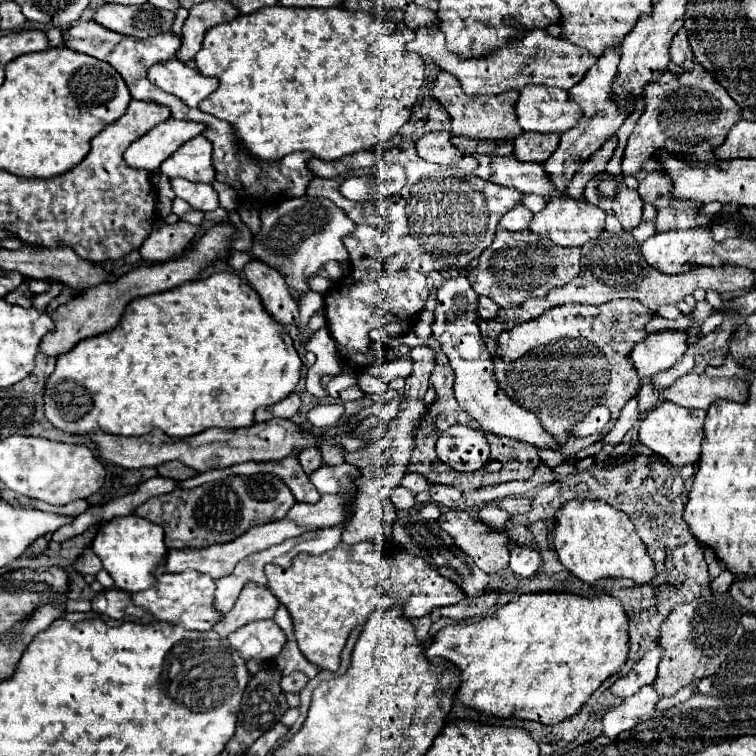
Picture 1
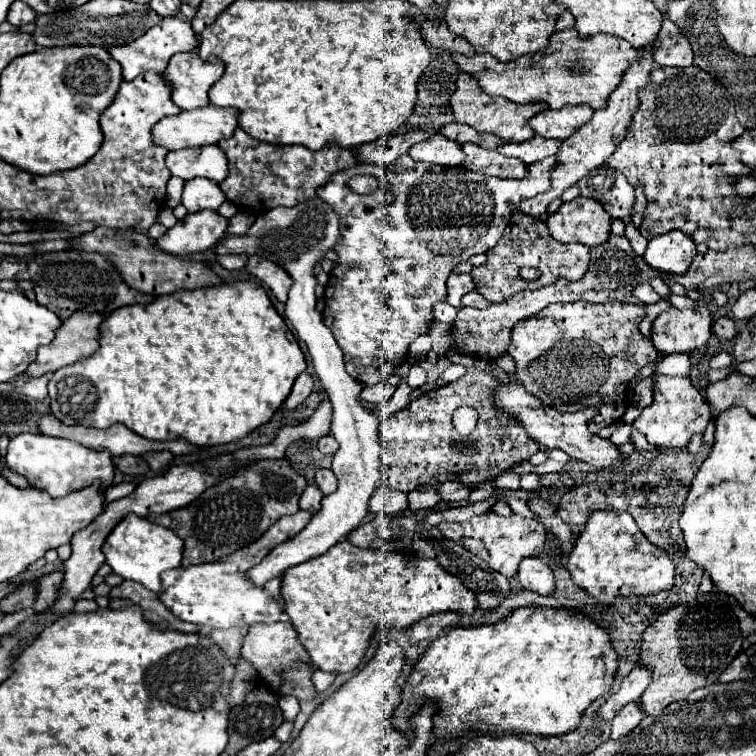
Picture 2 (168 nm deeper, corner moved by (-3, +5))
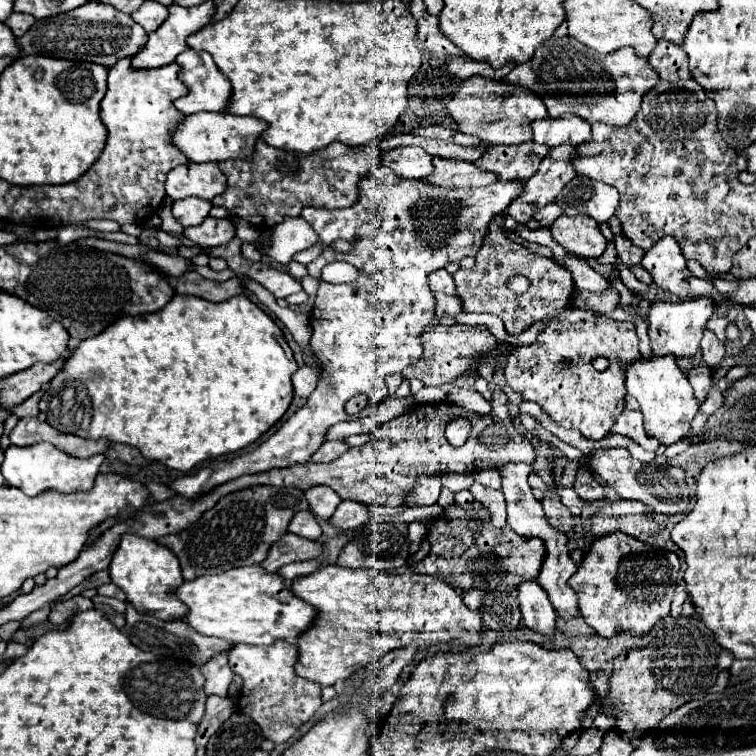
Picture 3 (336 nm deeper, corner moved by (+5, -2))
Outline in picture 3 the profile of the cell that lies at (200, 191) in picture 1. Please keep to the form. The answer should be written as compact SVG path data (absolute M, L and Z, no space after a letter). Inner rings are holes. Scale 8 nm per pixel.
M189 197L189 199L179 199L173 201L173 217L183 225L183 227L193 227L199 225L211 211L211 203L209 201L201 201L197 197Z

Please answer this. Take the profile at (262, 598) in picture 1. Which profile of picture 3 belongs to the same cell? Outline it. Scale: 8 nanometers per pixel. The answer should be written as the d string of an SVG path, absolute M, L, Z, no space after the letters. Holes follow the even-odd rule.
M221 653L215 659L211 659L209 663L205 663L201 667L201 673L205 677L205 693L207 695L219 695L225 697L227 695L227 687L233 679L233 671L227 663L227 655Z

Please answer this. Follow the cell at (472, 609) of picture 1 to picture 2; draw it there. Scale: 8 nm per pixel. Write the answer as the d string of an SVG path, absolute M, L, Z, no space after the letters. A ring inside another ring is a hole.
M439 612L431 614L419 622L413 624L411 628L411 642L421 642L425 638L437 638L441 630L449 628L451 624L457 624L461 618L459 612Z

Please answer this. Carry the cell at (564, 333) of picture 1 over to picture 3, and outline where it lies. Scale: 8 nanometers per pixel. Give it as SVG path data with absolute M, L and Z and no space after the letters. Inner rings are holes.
M565 309L561 311L561 321L551 323L543 333L539 333L537 341L533 345L523 345L513 349L513 353L505 361L503 375L515 391L523 395L525 401L535 401L541 405L545 413L551 415L551 419L565 427L565 429L579 429L587 439L599 441L603 439L615 419L625 409L625 377L621 375L621 363L627 363L629 359L637 359L639 355L639 339L635 335L633 321L613 321L601 313L583 311L583 309ZM593 357L607 357L609 369L597 371L591 361Z

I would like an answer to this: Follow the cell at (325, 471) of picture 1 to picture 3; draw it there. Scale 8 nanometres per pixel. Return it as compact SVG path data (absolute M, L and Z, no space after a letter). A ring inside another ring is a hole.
M321 485L311 487L309 491L305 491L305 497L307 497L307 501L309 501L311 513L313 513L315 517L319 517L319 519L325 519L325 521L333 515L333 511L337 509L337 505L341 503L339 495L337 495L333 489L321 487Z

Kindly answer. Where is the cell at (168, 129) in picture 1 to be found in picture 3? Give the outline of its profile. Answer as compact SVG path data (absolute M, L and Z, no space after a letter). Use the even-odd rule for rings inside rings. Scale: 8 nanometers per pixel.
M197 113L189 115L183 123L179 123L173 133L173 143L193 161L193 163L217 163L229 159L245 159L253 155L255 143L261 131L267 129L267 123L255 117L235 117L231 113Z

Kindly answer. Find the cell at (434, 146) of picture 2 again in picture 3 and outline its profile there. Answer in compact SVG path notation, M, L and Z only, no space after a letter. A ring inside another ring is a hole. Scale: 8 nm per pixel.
M395 147L383 151L379 161L405 179L423 179L429 171L433 171L433 157L421 147Z

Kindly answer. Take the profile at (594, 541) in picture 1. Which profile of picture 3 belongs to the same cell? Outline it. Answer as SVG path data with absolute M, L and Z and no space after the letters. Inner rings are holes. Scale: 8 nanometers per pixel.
M611 533L597 539L583 557L581 567L569 579L579 597L579 613L601 637L629 633L647 635L657 621L669 615L669 605L679 575L679 555L655 545L643 545L625 533Z

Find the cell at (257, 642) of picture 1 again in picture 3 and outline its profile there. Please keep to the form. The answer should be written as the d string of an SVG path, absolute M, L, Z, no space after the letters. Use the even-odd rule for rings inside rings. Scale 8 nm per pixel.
M275 643L273 647L257 645L235 645L229 653L229 665L243 679L243 689L237 699L239 713L251 717L259 727L261 735L273 743L285 743L293 733L309 721L315 711L321 707L321 685L301 679L295 673L297 663L297 645L295 643Z

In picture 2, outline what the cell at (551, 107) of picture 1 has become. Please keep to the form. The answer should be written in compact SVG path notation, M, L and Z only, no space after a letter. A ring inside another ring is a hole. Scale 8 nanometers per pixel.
M587 104L565 106L561 110L543 110L529 120L529 126L539 136L567 140L577 128L581 128L581 124L585 124L585 120L589 120L591 114L593 108Z

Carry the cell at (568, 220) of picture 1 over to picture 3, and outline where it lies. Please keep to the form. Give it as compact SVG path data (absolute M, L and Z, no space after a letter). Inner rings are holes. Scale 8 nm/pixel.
M561 215L553 227L551 227L553 239L563 245L567 251L581 255L581 257L599 257L605 247L607 239L601 233L601 227L595 219L571 219L567 215Z

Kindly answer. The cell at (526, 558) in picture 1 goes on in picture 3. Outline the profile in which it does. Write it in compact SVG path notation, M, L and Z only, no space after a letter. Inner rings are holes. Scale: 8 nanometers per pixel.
M537 581L521 583L517 595L523 613L523 627L541 633L547 639L553 639L553 633L557 631L555 611L541 585Z

